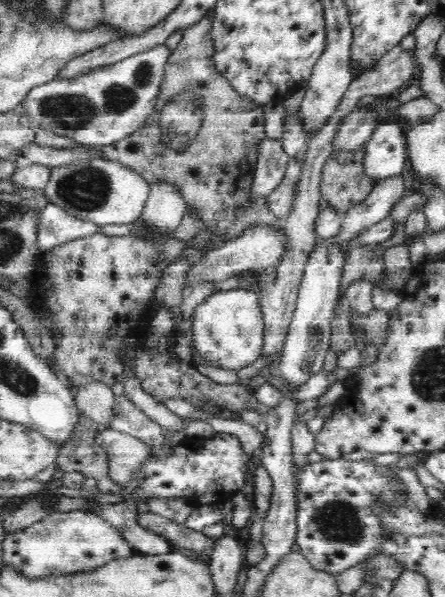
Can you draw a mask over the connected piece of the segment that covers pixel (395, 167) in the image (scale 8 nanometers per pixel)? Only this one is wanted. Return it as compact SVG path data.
M395 116L395 119L386 119L375 127L367 141L363 162L363 169L373 187L403 172L403 166L408 163L407 152L401 119Z

